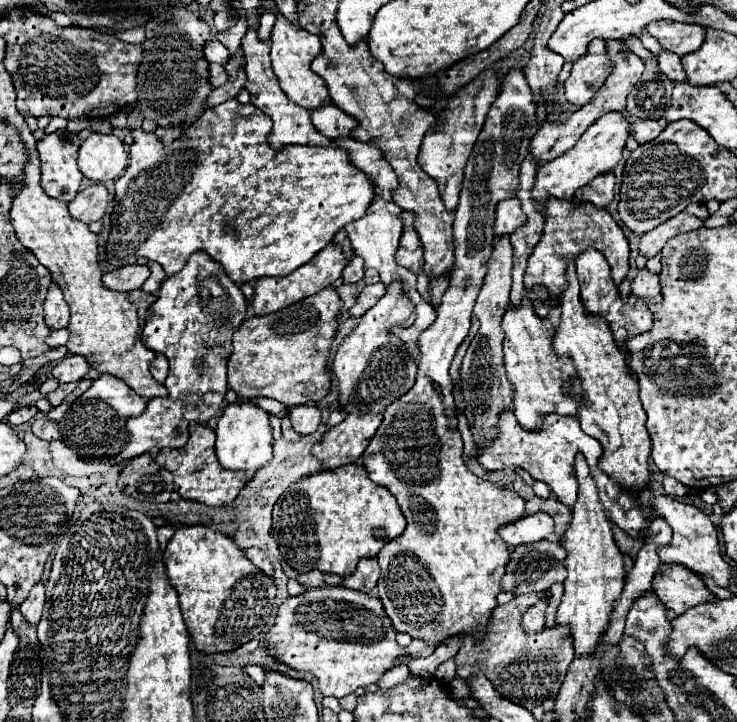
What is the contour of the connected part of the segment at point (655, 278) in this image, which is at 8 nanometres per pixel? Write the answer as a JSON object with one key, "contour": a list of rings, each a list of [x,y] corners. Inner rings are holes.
{"contour":[[[643,269],[643,271],[637,271],[637,277],[631,281],[631,293],[639,299],[643,299],[645,303],[651,301],[651,299],[657,299],[659,293],[661,293],[661,287],[659,287],[659,275]]]}

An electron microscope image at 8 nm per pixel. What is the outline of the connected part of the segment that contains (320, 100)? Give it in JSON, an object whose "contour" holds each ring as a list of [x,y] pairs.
{"contour":[[[277,13],[277,23],[273,27],[273,33],[271,33],[271,61],[273,61],[273,71],[279,79],[279,85],[281,89],[285,91],[285,95],[305,107],[305,109],[321,109],[321,105],[325,103],[331,103],[331,97],[327,93],[327,85],[325,81],[311,71],[311,61],[321,53],[321,41],[317,35],[311,35],[309,31],[305,29],[299,29],[295,27],[291,21],[287,21],[283,15]]]}

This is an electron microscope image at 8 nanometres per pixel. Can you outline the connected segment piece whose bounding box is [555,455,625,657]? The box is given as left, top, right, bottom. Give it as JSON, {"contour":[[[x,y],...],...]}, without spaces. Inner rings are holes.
{"contour":[[[577,455],[575,459],[575,473],[579,481],[579,501],[573,507],[571,523],[561,539],[563,547],[567,549],[567,559],[565,559],[567,579],[565,579],[565,593],[555,619],[557,625],[571,627],[571,637],[575,641],[575,655],[581,657],[593,653],[603,641],[603,633],[609,625],[611,607],[625,585],[625,569],[623,569],[623,555],[613,541],[611,523],[599,501],[595,479],[583,455]]]}

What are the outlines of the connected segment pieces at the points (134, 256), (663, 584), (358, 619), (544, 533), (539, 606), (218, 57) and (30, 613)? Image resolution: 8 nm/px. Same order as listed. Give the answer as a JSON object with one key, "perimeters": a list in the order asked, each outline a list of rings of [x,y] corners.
{"perimeters":[[[[229,99],[217,107],[207,109],[207,113],[203,113],[203,117],[199,117],[199,121],[195,121],[195,125],[191,125],[191,129],[187,129],[187,133],[171,145],[171,151],[169,151],[169,145],[163,145],[155,137],[155,133],[145,133],[141,128],[133,129],[131,131],[133,145],[129,151],[129,167],[115,181],[115,207],[113,207],[113,215],[111,215],[109,239],[105,245],[105,259],[109,261],[109,265],[113,269],[119,269],[119,267],[135,263],[139,257],[147,257],[151,261],[157,261],[165,269],[165,273],[171,277],[183,269],[189,255],[193,255],[195,251],[203,251],[213,261],[217,261],[221,265],[221,269],[233,283],[249,283],[259,277],[277,277],[277,275],[293,273],[297,267],[311,261],[311,257],[315,257],[323,247],[327,247],[333,241],[337,231],[341,231],[347,223],[361,219],[365,215],[365,211],[373,199],[373,185],[365,173],[361,173],[359,169],[355,169],[349,163],[349,155],[343,149],[289,145],[283,151],[275,151],[267,143],[271,127],[273,127],[273,121],[263,111],[259,111],[255,105],[251,105],[251,103],[241,105],[237,99]]],[[[661,565],[653,577],[653,589],[659,601],[677,615],[695,607],[697,603],[715,601],[717,597],[705,587],[697,573],[683,569],[683,565]]],[[[323,587],[309,589],[303,595],[289,597],[275,617],[275,625],[269,629],[265,637],[265,653],[273,659],[285,663],[291,669],[307,671],[319,681],[319,691],[323,697],[345,697],[359,687],[367,687],[375,683],[387,669],[395,667],[395,659],[401,653],[399,643],[395,641],[395,631],[385,611],[381,609],[381,601],[377,597],[369,597],[367,593],[351,591],[345,587]]],[[[535,513],[499,529],[499,535],[509,547],[535,543],[547,539],[551,533],[553,533],[553,519],[547,513]]],[[[537,601],[523,615],[523,627],[527,633],[535,633],[535,631],[541,631],[545,627],[545,609],[547,609],[547,601]]],[[[207,41],[207,49],[205,49],[205,57],[209,63],[227,63],[229,61],[229,51],[227,47],[223,47],[219,41]]],[[[39,581],[39,583],[31,589],[29,597],[19,605],[19,611],[23,613],[23,617],[25,617],[25,621],[27,621],[29,625],[37,625],[37,623],[39,623],[41,611],[43,611],[43,603],[45,603],[45,585]]]]}

